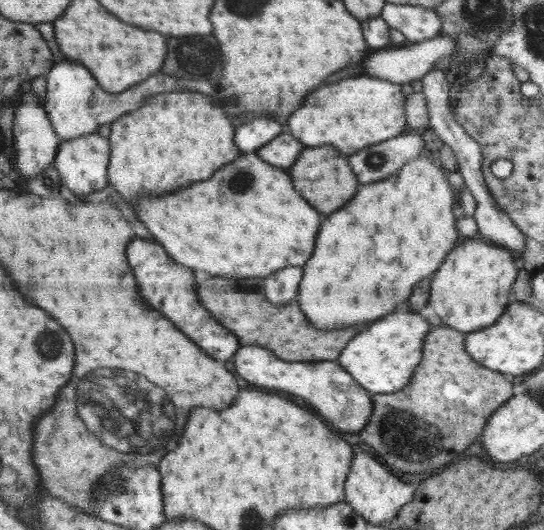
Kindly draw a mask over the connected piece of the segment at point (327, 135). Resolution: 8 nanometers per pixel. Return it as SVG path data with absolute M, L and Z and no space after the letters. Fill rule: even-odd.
M359 75L328 84L306 96L302 108L288 118L288 130L304 146L332 144L342 154L354 154L366 146L384 142L403 133L406 128L405 102L401 84Z

